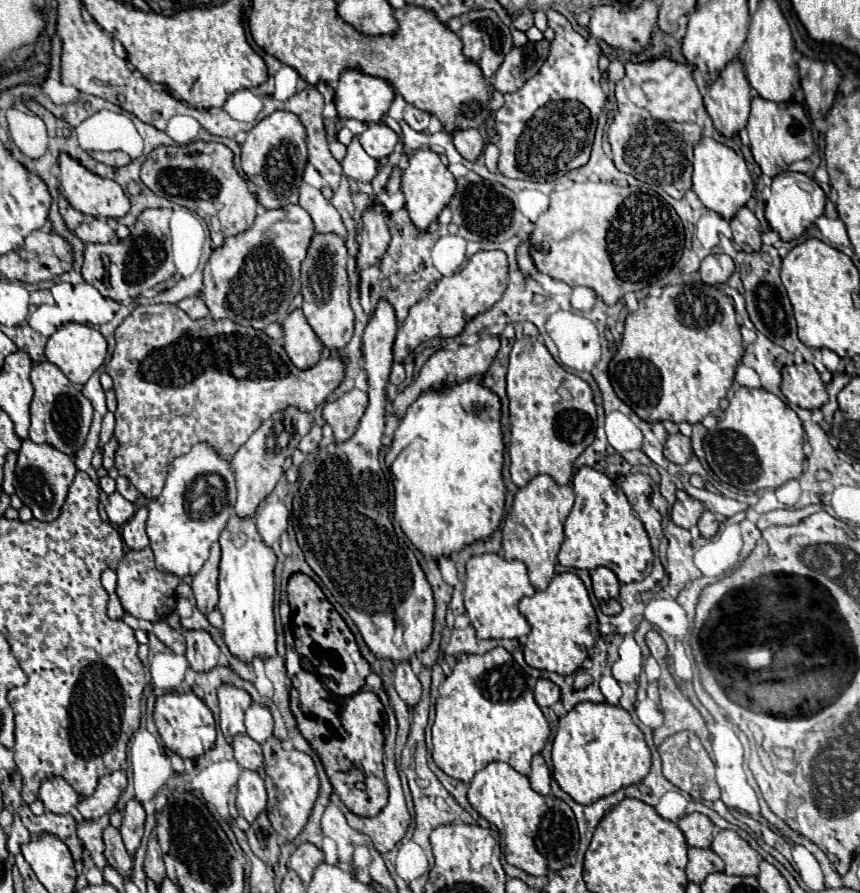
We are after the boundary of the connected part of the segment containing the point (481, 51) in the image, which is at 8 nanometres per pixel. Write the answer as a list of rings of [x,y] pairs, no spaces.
[[[495,11],[467,13],[459,37],[463,41],[463,55],[481,67],[485,79],[497,73],[501,59],[513,47],[509,27],[499,21]]]

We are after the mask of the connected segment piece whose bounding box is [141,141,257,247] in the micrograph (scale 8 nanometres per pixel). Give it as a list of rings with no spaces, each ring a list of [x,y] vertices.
[[[193,141],[189,145],[161,145],[147,155],[141,167],[141,181],[155,195],[185,205],[203,217],[215,247],[221,247],[229,235],[239,235],[253,225],[257,199],[247,189],[247,181],[235,171],[233,153],[223,143]]]

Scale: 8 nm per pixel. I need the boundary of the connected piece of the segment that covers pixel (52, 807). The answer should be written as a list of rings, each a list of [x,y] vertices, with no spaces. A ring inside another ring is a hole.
[[[53,777],[53,779],[43,781],[41,789],[39,789],[39,799],[55,815],[67,815],[79,803],[79,795],[61,777]]]

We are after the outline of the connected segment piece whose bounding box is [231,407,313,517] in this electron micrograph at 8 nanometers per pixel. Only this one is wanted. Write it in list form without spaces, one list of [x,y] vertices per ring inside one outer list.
[[[295,407],[273,413],[249,437],[249,441],[233,455],[231,467],[233,467],[233,475],[235,475],[235,483],[237,483],[237,503],[235,503],[235,513],[237,515],[249,515],[249,517],[255,515],[259,503],[273,493],[277,481],[281,479],[285,459],[293,455],[301,437],[309,433],[311,425],[313,425],[311,413],[299,411]]]

